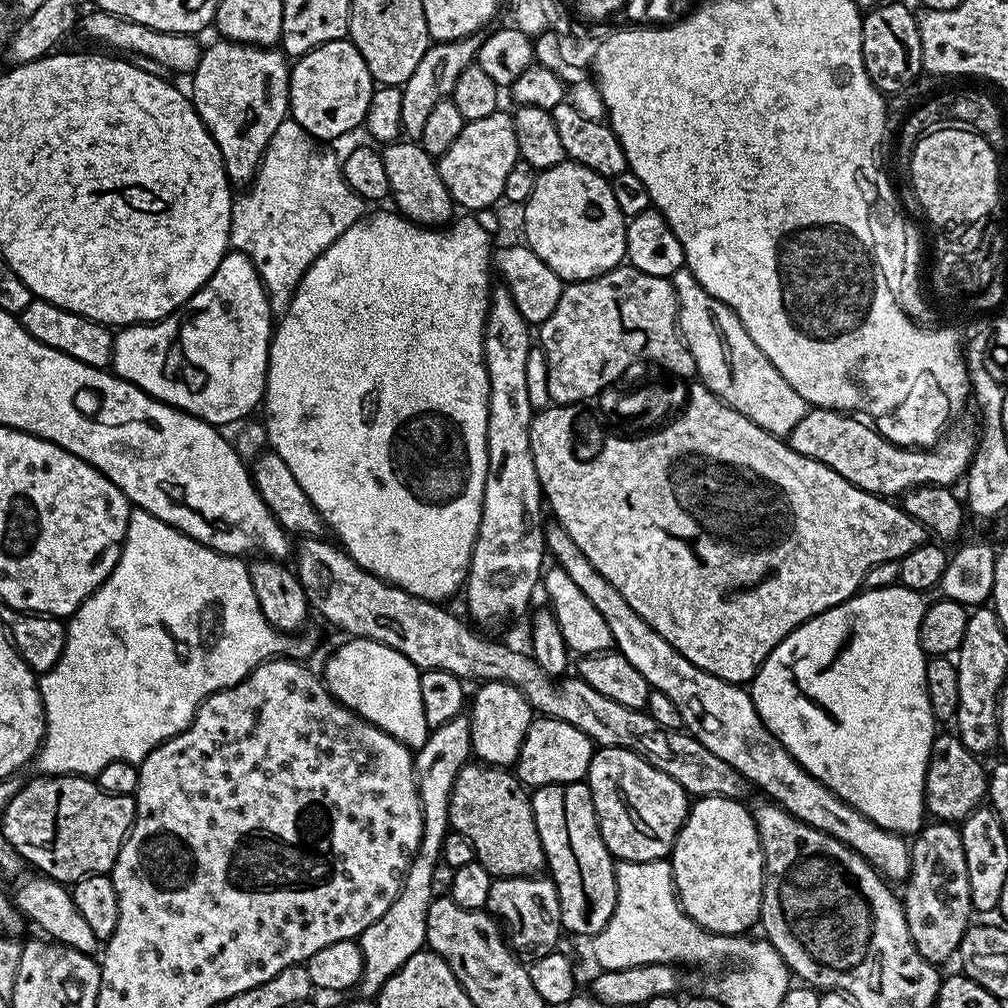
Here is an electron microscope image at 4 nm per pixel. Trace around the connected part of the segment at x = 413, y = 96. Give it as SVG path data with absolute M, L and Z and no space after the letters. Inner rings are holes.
M472 38L436 42L428 47L422 62L418 62L414 74L410 74L410 78L402 86L402 126L400 130L407 139L413 142L419 141L422 130L426 127L426 118L430 115L430 110L434 110L438 102L451 97L462 70L466 70L469 64L473 63L477 47L477 41Z

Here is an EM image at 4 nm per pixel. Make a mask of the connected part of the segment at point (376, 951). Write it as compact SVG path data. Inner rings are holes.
M467 715L455 716L441 728L431 729L427 742L418 749L416 761L416 785L422 802L422 842L412 860L408 873L404 876L404 885L398 898L390 902L390 910L378 918L358 938L360 953L364 959L364 969L360 975L358 992L364 998L379 997L382 986L409 960L415 952L421 951L426 944L426 910L434 899L434 868L441 862L442 842L450 831L450 794L458 770L469 763L472 752L472 726Z

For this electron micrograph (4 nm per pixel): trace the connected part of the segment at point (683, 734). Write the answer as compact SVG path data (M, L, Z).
M304 538L299 543L294 548L294 571L302 582L311 611L321 612L334 627L348 632L344 634L349 637L382 642L410 658L410 662L421 670L446 670L465 682L501 680L514 686L541 717L553 716L556 720L570 722L570 726L578 726L582 734L591 738L593 745L625 748L643 756L650 766L662 770L662 774L670 774L689 797L721 796L742 800L750 791L745 777L734 770L730 762L722 762L718 754L710 754L710 750L706 750L691 732L662 726L654 722L647 710L622 706L622 702L598 694L598 690L585 680L548 676L527 651L515 652L508 644L483 640L480 637L483 635L475 627L464 625L454 613L444 609L443 603L418 598L358 567L331 539Z

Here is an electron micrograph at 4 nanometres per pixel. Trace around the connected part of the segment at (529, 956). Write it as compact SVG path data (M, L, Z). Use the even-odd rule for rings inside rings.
M544 874L493 879L487 911L502 925L503 935L521 962L546 958L562 938L560 899L556 884Z

